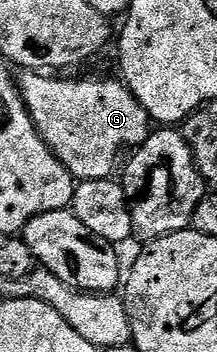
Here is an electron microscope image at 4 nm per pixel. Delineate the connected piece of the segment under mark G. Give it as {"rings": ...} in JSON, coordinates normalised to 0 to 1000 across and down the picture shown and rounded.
{"rings":[[[115,207],[88,224],[88,256],[97,261],[97,284],[115,290],[120,310],[134,313],[143,344],[161,355],[171,375],[198,389],[198,401],[235,423],[244,443],[286,463],[318,489],[332,491],[341,511],[369,514],[382,509],[512,509],[525,506],[521,483],[539,474],[539,449],[558,440],[558,426],[571,418],[590,423],[627,423],[645,418],[659,401],[677,401],[677,389],[696,381],[696,341],[677,310],[659,310],[659,298],[641,298],[641,287],[599,264],[594,250],[571,233],[521,224],[281,224],[300,219],[249,219],[226,207]]]}

